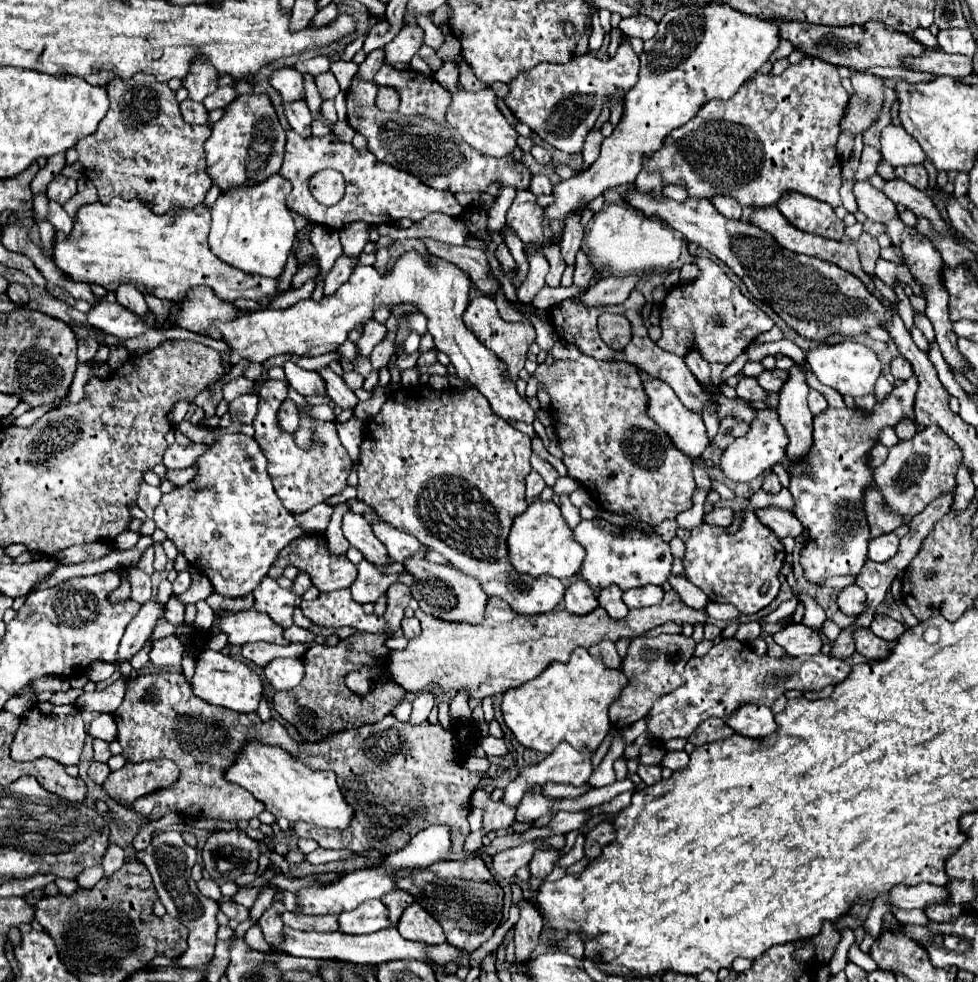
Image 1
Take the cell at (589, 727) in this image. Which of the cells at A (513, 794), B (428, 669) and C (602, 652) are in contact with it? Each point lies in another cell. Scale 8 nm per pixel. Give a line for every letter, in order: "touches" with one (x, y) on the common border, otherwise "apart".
A: touches (569, 745)
B: touches (547, 667)
C: touches (599, 660)

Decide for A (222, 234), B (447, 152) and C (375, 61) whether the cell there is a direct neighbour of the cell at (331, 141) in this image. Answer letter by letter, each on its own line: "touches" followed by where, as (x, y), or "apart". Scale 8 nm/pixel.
A: touches (291, 190)
B: touches (409, 173)
C: apart

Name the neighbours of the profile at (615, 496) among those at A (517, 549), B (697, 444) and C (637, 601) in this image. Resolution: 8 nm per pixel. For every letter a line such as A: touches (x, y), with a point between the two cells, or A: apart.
A: apart
B: touches (659, 426)
C: apart

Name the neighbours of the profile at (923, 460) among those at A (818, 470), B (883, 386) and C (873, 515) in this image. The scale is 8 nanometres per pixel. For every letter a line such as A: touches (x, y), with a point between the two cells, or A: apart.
A: touches (872, 476)
B: apart
C: touches (885, 501)

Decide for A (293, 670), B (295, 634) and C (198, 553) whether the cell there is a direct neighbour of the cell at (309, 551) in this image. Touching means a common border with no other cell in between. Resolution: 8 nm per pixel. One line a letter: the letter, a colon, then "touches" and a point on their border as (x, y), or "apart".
A: apart
B: apart
C: touches (287, 545)

